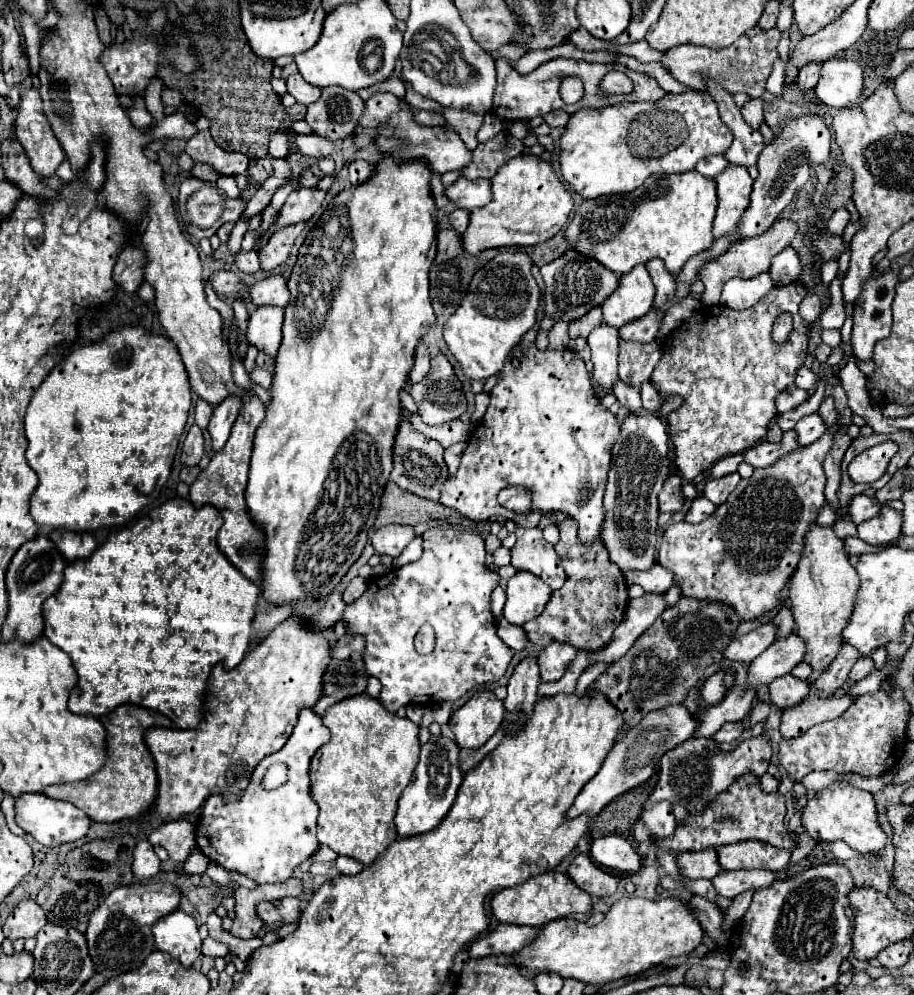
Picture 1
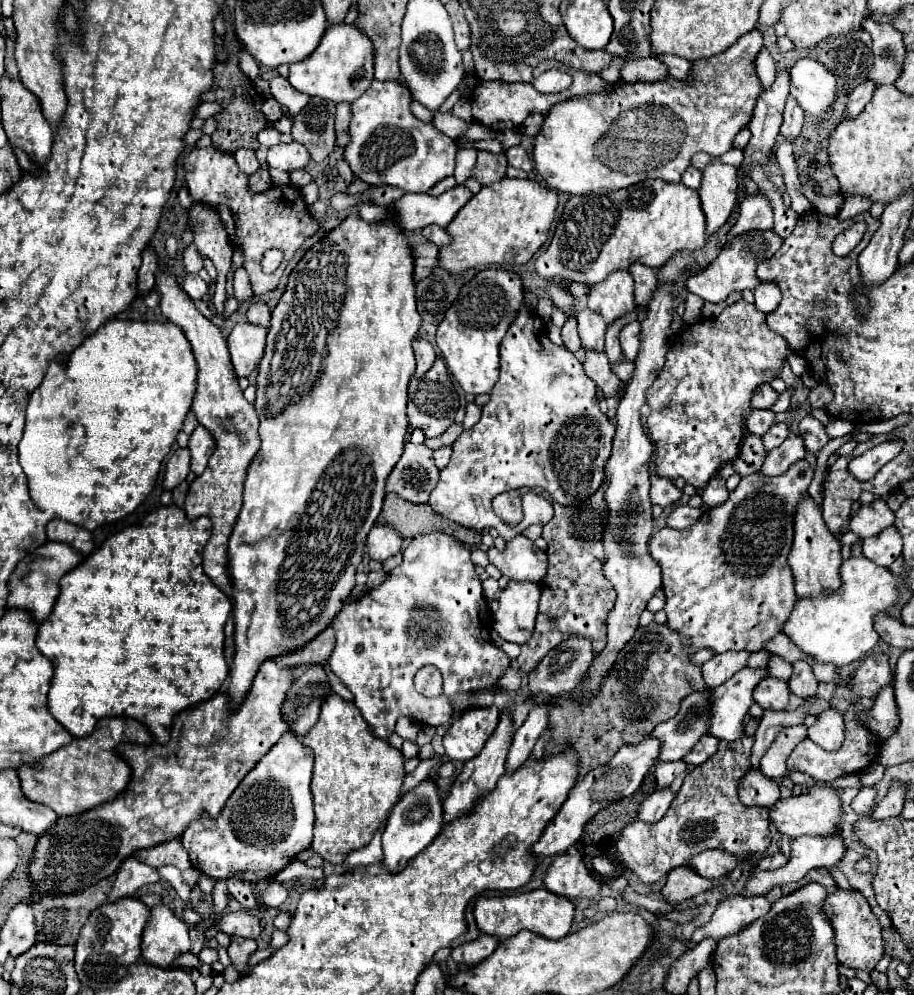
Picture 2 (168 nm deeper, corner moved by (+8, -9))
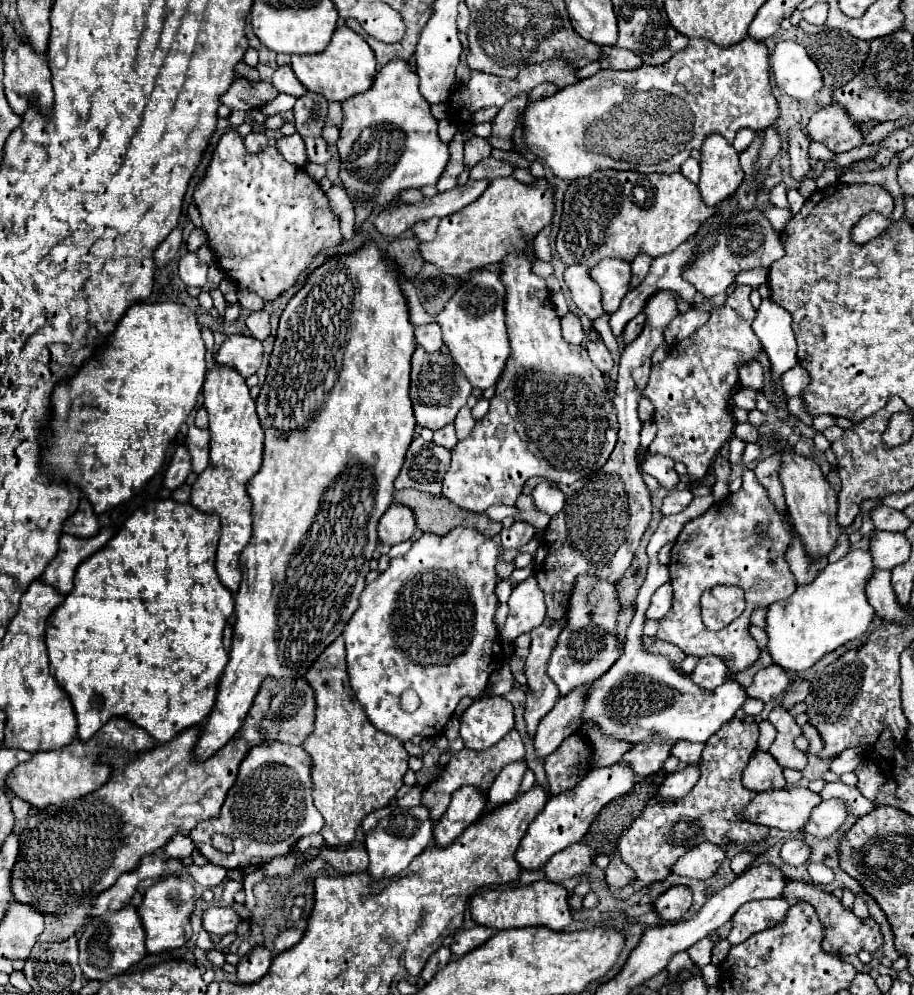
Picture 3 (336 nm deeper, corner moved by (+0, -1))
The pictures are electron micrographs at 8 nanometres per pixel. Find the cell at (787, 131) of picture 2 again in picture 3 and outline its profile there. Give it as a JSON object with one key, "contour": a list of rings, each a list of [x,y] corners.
{"contour":[[[800,124],[790,128],[786,132],[788,140],[788,156],[790,156],[790,176],[796,180],[804,180],[810,174],[810,164],[808,164],[808,138],[802,132]]]}

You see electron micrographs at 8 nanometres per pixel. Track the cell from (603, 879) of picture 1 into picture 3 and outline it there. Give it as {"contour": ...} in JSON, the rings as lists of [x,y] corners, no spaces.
{"contour":[[[578,842],[578,844],[572,844],[570,848],[554,854],[542,866],[542,870],[546,874],[546,880],[562,882],[568,878],[582,876],[584,872],[590,872],[592,864],[594,864],[592,862],[592,850],[584,842]]]}

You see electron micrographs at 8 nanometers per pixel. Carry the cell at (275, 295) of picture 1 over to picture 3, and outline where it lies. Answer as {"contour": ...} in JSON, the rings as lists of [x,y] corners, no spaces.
{"contour":[[[266,310],[252,312],[246,318],[246,326],[256,340],[264,342],[270,336],[270,314],[266,314]]]}

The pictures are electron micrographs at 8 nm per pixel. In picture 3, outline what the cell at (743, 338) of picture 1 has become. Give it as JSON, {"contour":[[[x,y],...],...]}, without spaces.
{"contour":[[[738,286],[720,308],[712,310],[712,316],[704,326],[700,326],[690,338],[674,344],[664,362],[652,364],[650,380],[644,388],[644,396],[654,404],[652,422],[658,428],[656,438],[650,444],[650,452],[660,452],[670,456],[674,462],[682,462],[688,470],[690,480],[700,480],[710,470],[710,464],[714,462],[718,450],[732,438],[734,418],[728,406],[734,390],[740,388],[738,366],[754,360],[756,354],[762,350],[756,334],[750,328],[750,322],[756,314],[750,304],[750,292],[752,288]]]}

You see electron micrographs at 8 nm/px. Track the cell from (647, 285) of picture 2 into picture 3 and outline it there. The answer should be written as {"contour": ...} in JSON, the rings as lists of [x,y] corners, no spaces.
{"contour":[[[638,254],[632,260],[632,280],[630,280],[630,288],[636,288],[642,282],[642,278],[646,278],[646,274],[650,270],[650,262],[652,262],[652,258],[646,256],[646,254]]]}

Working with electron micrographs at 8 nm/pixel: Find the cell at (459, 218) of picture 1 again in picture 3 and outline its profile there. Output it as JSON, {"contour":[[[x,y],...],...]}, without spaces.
{"contour":[[[430,218],[430,220],[422,220],[422,222],[416,222],[410,230],[414,232],[414,236],[422,242],[430,242],[434,240],[434,234],[438,230],[438,218]]]}

